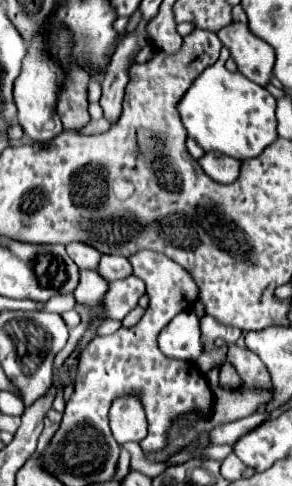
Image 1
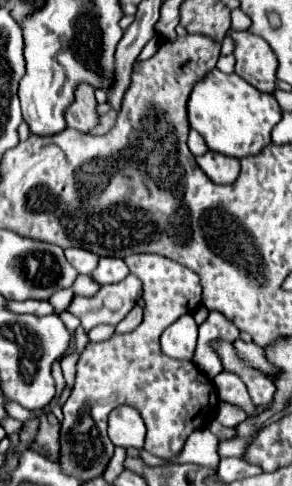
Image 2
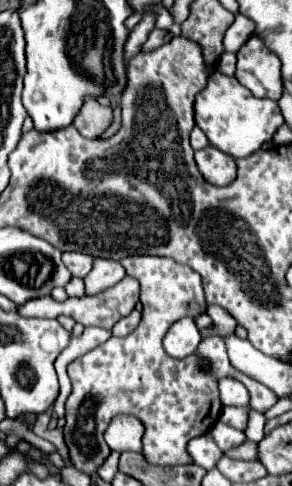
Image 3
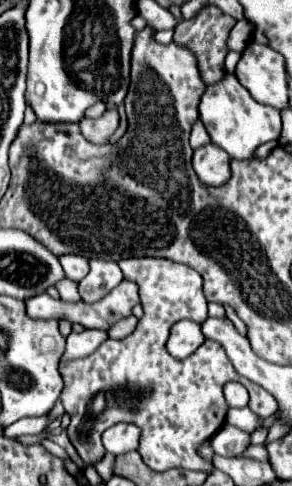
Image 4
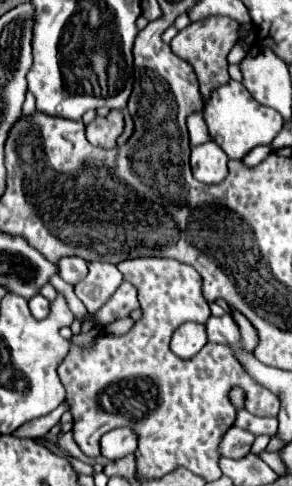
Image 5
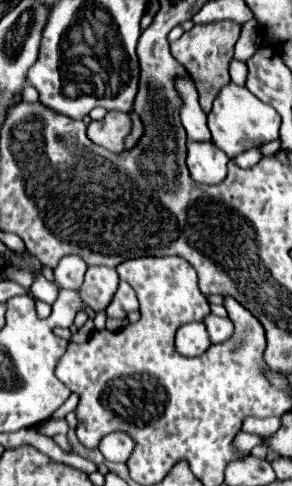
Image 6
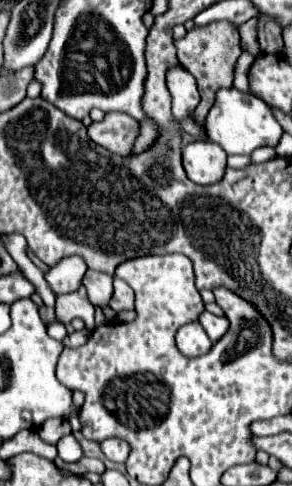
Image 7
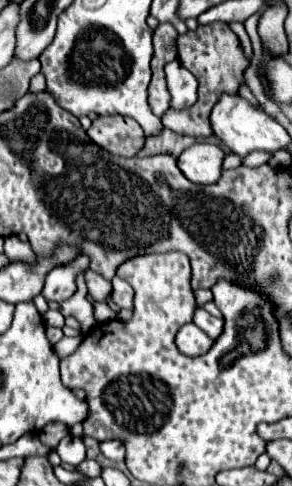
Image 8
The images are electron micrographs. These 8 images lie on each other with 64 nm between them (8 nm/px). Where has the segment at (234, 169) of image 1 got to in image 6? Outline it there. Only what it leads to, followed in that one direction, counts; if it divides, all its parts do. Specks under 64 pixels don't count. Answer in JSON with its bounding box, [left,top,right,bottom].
[188,142,228,184]

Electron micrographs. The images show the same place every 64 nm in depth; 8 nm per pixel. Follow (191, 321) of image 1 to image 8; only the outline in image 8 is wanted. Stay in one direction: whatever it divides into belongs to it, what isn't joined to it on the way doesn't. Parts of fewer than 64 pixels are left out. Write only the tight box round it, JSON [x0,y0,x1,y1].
[176,322,214,356]

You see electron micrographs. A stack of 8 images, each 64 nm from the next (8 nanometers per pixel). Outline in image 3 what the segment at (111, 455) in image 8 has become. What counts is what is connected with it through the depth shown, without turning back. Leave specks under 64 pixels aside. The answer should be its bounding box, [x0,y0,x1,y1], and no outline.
[104,416,144,452]

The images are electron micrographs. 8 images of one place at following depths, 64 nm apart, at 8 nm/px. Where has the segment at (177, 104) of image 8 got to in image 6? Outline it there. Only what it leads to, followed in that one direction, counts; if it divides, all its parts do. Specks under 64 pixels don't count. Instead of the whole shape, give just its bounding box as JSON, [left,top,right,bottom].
[176,78,210,142]

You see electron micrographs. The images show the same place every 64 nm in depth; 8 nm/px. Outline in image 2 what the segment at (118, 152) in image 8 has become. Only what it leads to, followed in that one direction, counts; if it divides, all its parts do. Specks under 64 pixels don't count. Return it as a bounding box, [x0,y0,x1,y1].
[66,84,100,134]

